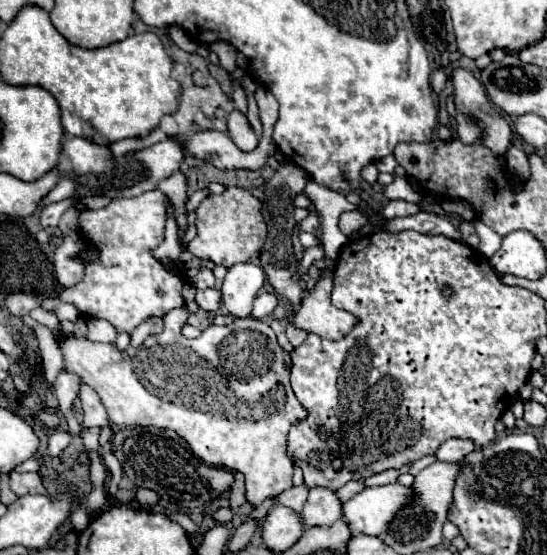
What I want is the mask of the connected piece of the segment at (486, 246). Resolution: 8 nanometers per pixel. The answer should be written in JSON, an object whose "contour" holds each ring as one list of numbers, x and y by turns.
{"contour":[[475,219,475,221,473,221,473,225,475,225,477,235,481,237,479,251,481,251,485,257,491,257,491,255,499,249,499,245,501,245,501,237,499,237,493,229,489,229,481,219]]}

